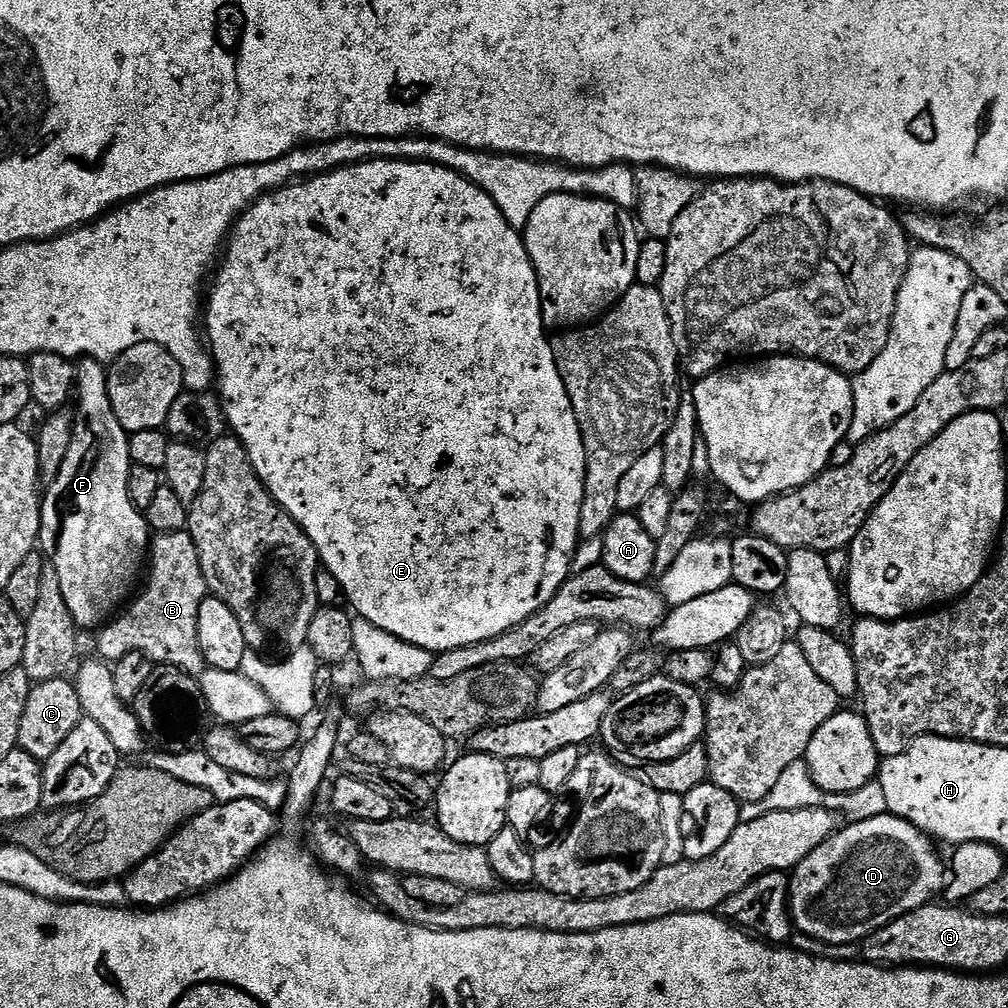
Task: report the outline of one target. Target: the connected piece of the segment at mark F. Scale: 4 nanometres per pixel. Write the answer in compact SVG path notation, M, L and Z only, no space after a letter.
M93 360L83 364L78 372L86 383L80 388L80 408L76 410L71 444L40 505L41 533L45 537L56 536L50 564L60 564L57 574L64 584L61 592L72 621L80 630L96 628L100 623L101 627L129 599L128 591L150 548L145 513L129 496L129 435L112 408L105 367Z

